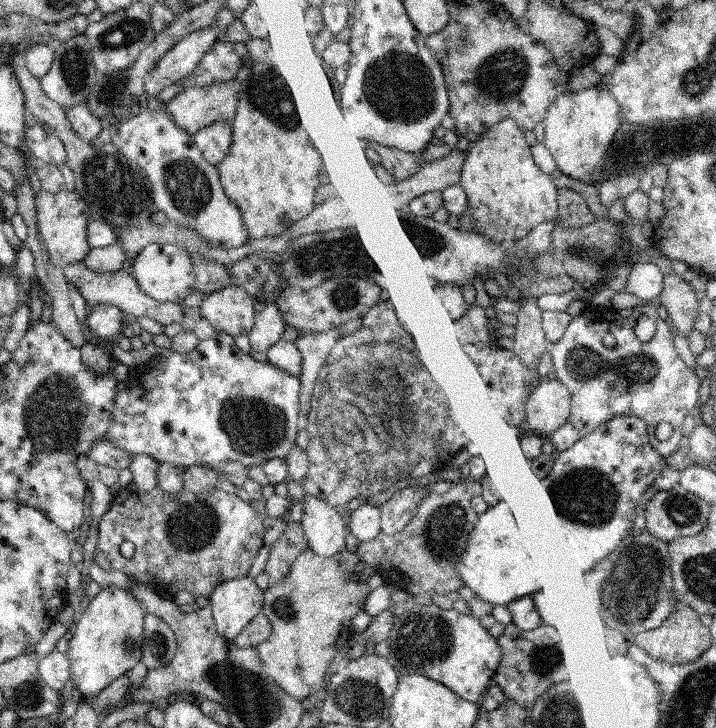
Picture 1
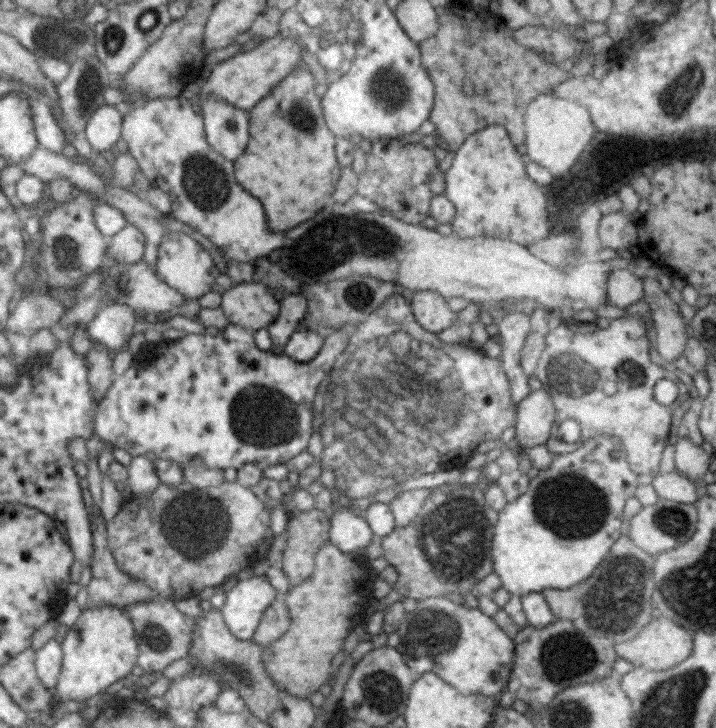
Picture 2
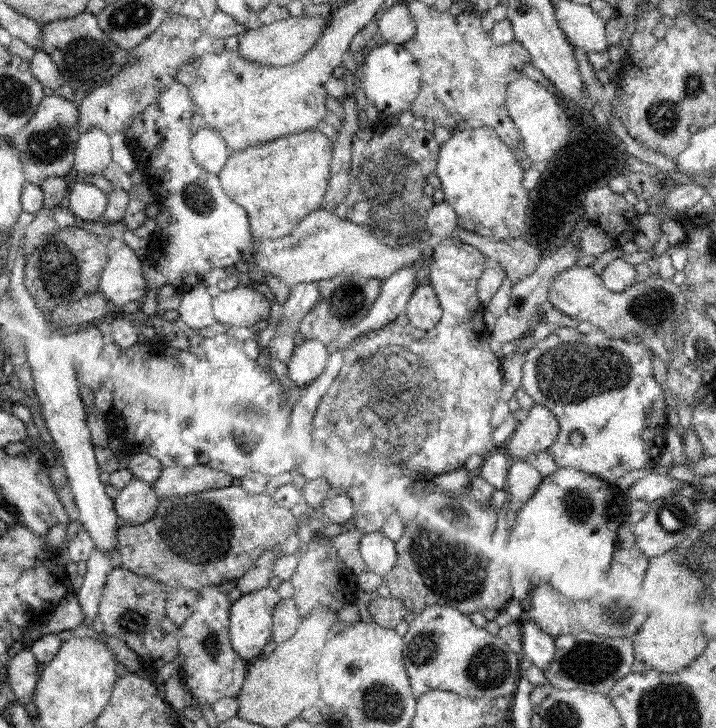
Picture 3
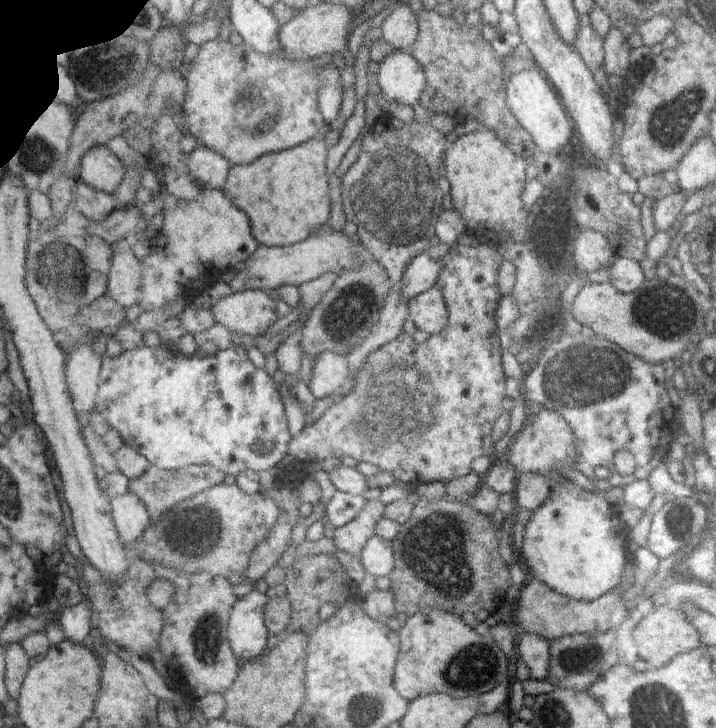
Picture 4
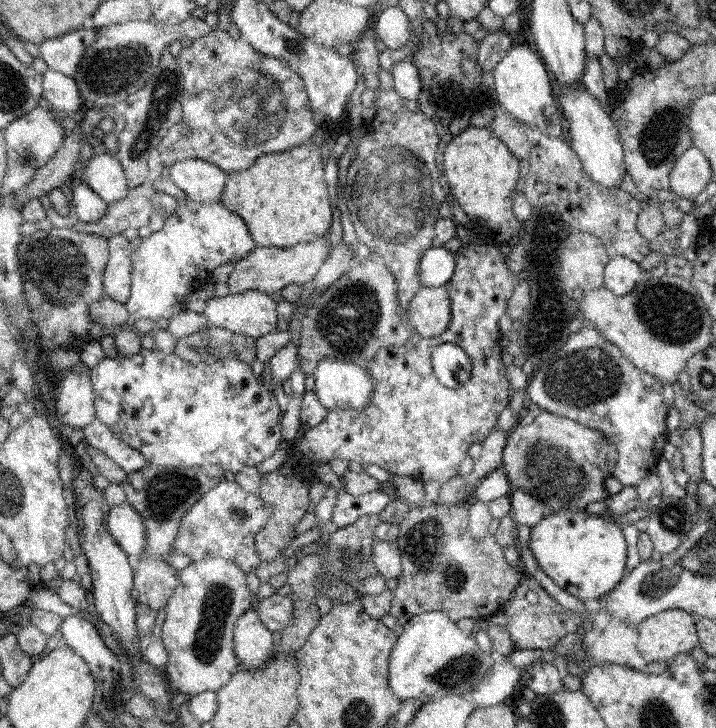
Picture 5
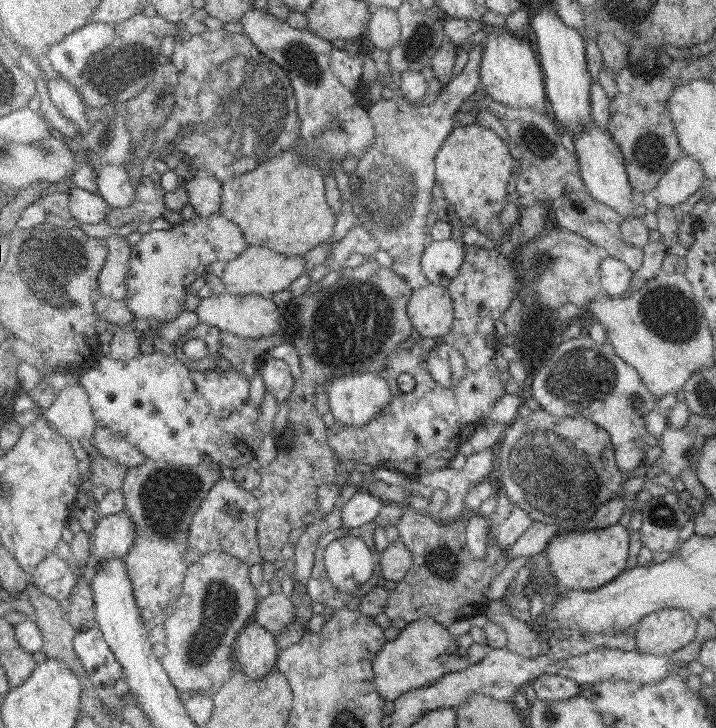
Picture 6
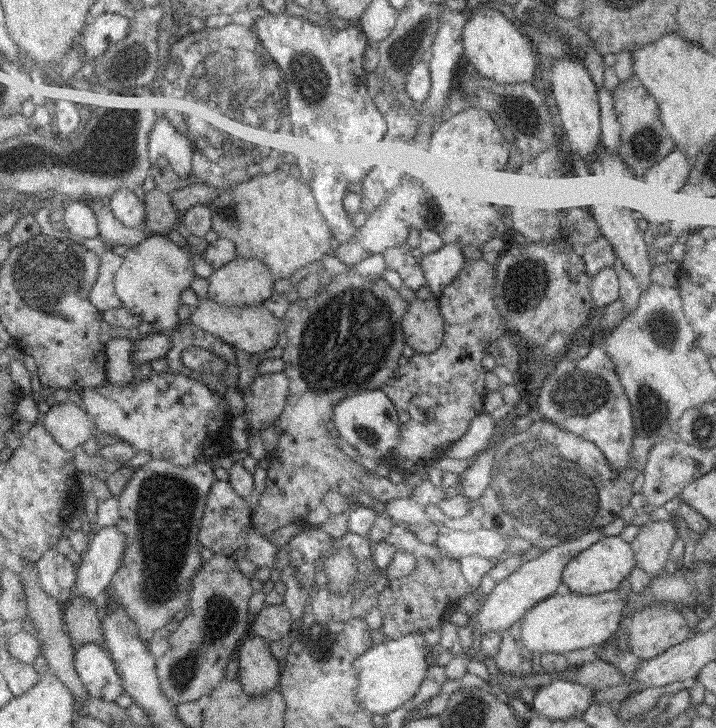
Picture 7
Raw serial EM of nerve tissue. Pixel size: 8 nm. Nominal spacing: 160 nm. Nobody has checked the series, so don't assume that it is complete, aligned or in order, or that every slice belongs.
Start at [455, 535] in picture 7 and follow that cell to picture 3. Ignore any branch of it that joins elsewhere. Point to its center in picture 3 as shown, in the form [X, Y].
[523, 480]

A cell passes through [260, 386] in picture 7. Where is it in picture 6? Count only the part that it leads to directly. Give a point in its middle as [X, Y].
[276, 374]

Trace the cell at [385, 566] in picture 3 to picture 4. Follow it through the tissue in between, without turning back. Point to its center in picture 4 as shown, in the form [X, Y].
[378, 558]

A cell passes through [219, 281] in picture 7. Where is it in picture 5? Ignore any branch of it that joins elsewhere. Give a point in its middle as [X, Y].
[268, 270]

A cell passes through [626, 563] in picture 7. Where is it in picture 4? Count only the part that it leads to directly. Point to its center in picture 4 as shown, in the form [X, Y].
[575, 541]

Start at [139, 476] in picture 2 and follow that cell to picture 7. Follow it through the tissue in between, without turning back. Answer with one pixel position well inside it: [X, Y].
[94, 574]

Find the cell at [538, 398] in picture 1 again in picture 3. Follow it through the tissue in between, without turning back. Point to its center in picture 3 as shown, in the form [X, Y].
[540, 431]

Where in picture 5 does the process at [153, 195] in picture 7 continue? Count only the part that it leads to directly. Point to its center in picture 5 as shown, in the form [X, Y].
[137, 210]

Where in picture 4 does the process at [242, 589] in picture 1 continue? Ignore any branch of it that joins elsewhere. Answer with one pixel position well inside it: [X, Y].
[248, 636]

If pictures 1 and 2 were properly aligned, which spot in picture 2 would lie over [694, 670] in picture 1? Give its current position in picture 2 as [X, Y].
[674, 679]

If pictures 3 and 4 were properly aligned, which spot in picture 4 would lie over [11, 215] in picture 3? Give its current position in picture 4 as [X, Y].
[18, 218]

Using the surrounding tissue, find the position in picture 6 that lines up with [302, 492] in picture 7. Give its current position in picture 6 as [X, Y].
[303, 484]

